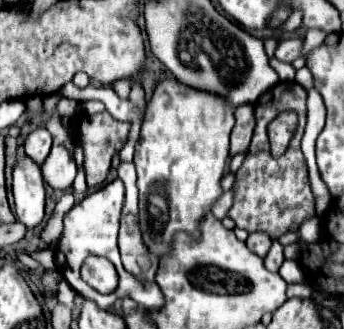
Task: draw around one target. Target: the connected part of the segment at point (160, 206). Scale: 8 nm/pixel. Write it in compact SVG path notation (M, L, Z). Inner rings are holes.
M174 78L162 80L146 106L144 122L140 128L140 138L136 144L134 164L138 172L138 190L140 190L140 228L146 246L158 256L170 250L172 234L186 230L192 236L198 236L198 222L204 214L210 212L210 206L220 198L220 178L228 168L228 146L230 132L234 128L234 106L226 102L220 94L194 90L184 86Z

